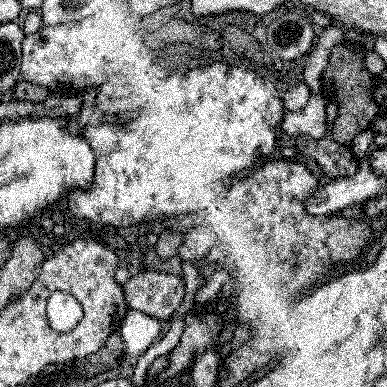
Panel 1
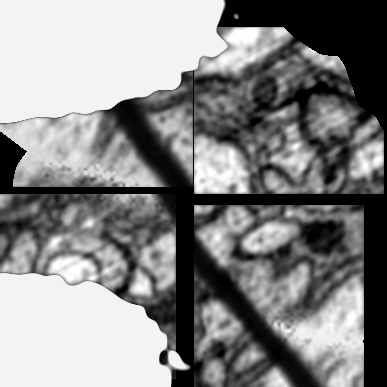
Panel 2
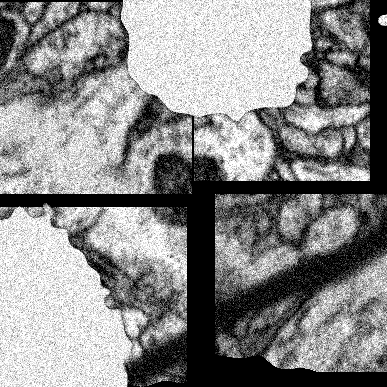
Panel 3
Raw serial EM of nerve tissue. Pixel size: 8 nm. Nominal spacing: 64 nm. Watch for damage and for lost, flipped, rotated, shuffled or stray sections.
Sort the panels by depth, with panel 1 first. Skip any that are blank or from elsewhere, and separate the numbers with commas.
1, 2, 3

